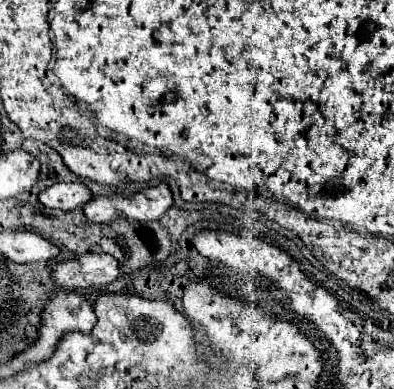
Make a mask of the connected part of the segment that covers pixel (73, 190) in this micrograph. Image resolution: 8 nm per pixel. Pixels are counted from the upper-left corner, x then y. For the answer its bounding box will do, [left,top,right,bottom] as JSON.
[39,183,91,211]

